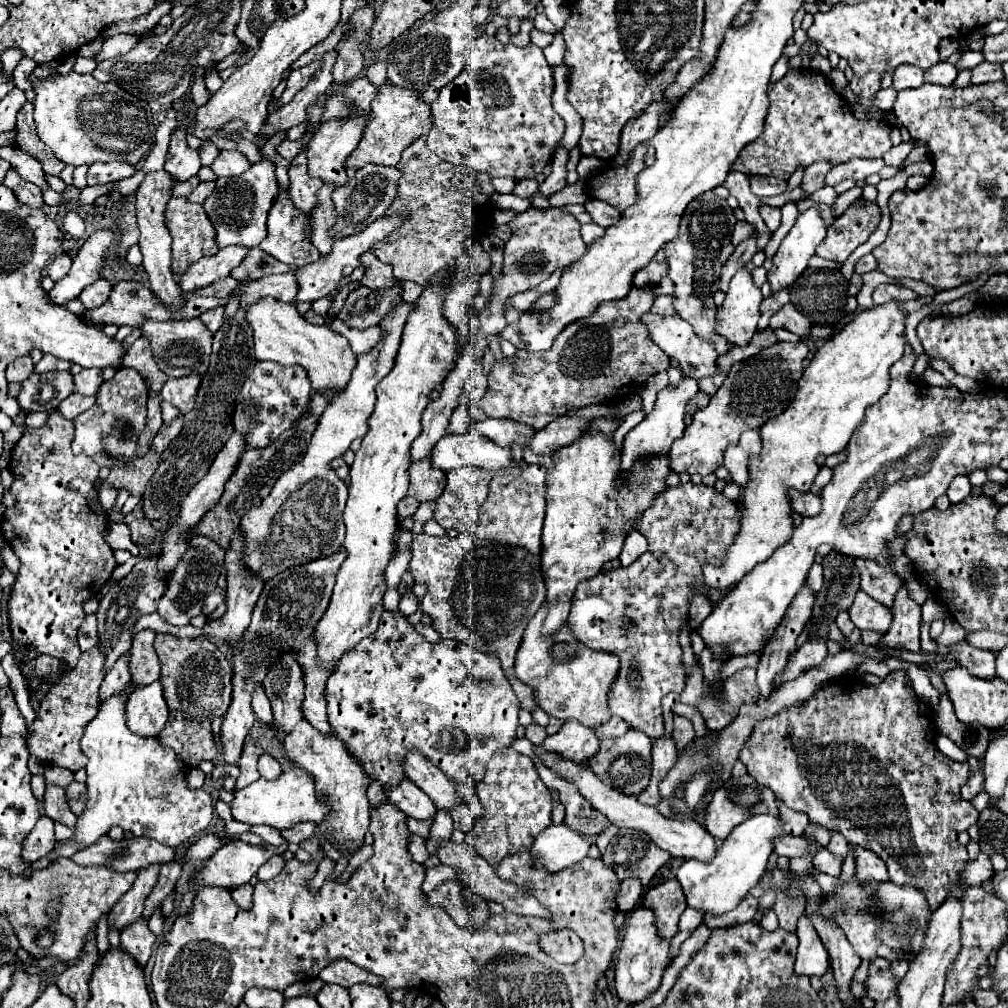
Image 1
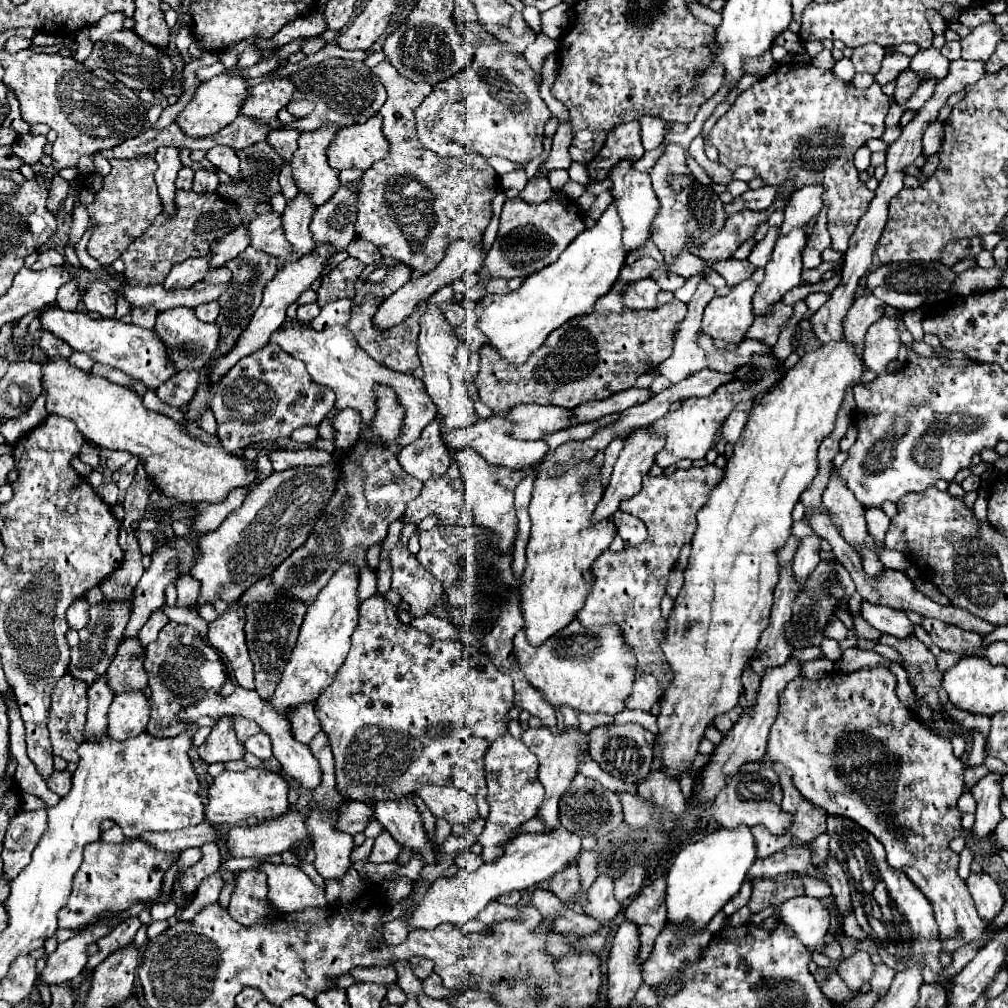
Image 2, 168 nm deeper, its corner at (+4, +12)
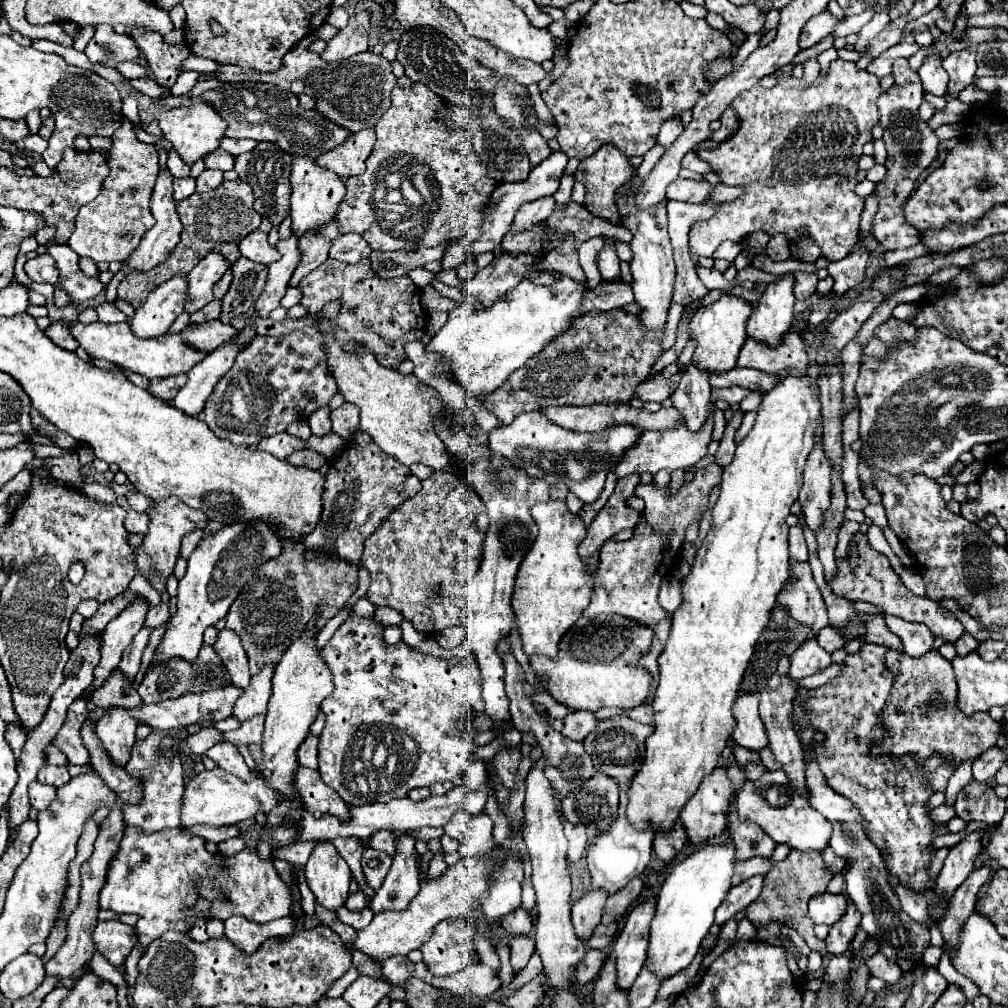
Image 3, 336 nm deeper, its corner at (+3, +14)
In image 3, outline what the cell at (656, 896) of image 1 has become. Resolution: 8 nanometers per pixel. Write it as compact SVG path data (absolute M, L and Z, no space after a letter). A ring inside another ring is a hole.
M650 897L638 903L626 917L626 925L620 937L614 943L616 967L618 967L618 985L630 989L636 975L640 973L646 961L646 949L650 941L650 925L654 919L656 897Z

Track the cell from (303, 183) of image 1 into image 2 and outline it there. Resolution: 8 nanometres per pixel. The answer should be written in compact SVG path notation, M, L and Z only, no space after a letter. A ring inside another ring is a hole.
M297 195L283 213L283 231L285 239L293 245L293 253L285 259L283 265L301 259L313 251L313 237L309 235L309 219L315 213L315 207L303 195Z

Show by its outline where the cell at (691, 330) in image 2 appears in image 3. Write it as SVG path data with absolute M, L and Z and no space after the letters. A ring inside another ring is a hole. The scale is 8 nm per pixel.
M688 339L676 363L680 369L680 379L670 399L676 405L676 409L682 411L684 421L690 427L690 431L698 431L706 419L712 389L708 383L706 369L698 369L694 365L694 341L692 339Z

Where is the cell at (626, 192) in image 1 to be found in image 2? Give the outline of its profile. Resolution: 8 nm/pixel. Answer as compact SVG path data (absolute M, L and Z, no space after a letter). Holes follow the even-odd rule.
M621 161L609 175L609 179L613 181L613 201L617 205L621 223L623 223L623 245L627 247L629 253L639 251L649 239L651 239L651 227L653 227L653 219L659 213L659 199L653 191L651 177L647 173L635 171L631 161Z

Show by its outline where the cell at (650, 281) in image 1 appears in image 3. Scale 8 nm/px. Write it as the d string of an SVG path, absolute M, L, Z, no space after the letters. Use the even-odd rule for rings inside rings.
M678 261L676 267L676 283L674 283L674 295L672 301L688 305L690 301L706 295L708 289L698 277L698 271L692 261Z

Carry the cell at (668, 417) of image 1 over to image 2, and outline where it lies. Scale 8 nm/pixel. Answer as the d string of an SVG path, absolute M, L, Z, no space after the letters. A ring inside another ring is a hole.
M639 427L639 429L635 429L635 431L625 439L625 447L623 447L623 451L621 451L621 455L619 455L619 459L617 459L617 463L615 463L615 469L613 469L613 475L611 475L611 481L609 481L609 487L607 487L607 491L603 493L603 499L599 501L599 505L597 505L595 513L593 513L593 519L591 519L593 525L599 523L599 521L607 521L607 519L619 509L619 505L621 505L625 499L633 497L633 495L641 489L641 479L643 479L643 475L649 473L649 467L651 467L653 461L655 461L655 453L657 453L663 445L665 445L665 437L655 435L655 433L651 431L651 427Z

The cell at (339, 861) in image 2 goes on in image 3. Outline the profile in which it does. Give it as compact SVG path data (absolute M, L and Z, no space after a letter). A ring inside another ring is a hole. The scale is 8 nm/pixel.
M322 841L314 847L306 863L306 879L316 901L330 911L344 905L350 895L350 867L330 841Z

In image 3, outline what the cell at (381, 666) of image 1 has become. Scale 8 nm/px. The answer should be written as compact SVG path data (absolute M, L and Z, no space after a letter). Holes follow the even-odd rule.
M350 615L334 633L334 637L326 643L326 647L322 649L322 655L326 659L326 663L330 665L330 671L334 675L334 691L330 697L326 697L320 705L322 713L326 715L326 727L320 735L320 745L318 745L318 771L322 775L322 781L326 785L330 785L348 805L366 805L366 803L386 803L398 797L406 797L408 791L416 789L416 787L430 787L436 781L452 781L454 785L466 785L472 791L478 789L490 789L490 779L488 779L488 769L486 763L480 761L474 755L474 733L468 731L468 720L474 717L476 713L484 711L484 701L482 701L482 675L480 669L476 665L476 661L464 659L464 657L434 657L434 655L424 655L416 649L412 649L410 645L406 645L404 641L398 641L394 645L388 645L384 641L384 625L376 623L374 617L358 617L358 615Z

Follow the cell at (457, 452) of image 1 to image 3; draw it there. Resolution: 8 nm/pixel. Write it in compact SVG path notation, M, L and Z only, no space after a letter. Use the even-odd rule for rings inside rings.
M540 411L522 413L510 425L500 425L488 433L488 449L510 459L518 467L526 469L534 477L546 477L552 483L566 483L566 487L580 497L584 503L594 503L604 489L606 473L612 463L616 463L626 449L630 449L640 439L640 433L632 425L618 425L598 433L574 433L556 423L548 421ZM566 463L578 463L578 481L572 481L566 471Z

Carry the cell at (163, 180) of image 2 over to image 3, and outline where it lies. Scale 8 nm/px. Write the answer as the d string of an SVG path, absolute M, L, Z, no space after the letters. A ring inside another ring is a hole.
M168 167L160 169L160 175L158 175L158 181L156 181L156 187L154 187L154 193L152 193L152 201L150 201L150 211L156 219L156 225L142 237L138 249L130 255L128 261L124 261L128 265L130 271L138 269L138 271L148 271L152 269L154 265L162 263L170 251L176 247L176 243L180 241L180 233L182 233L182 223L178 219L178 213L176 213L176 203L174 203L174 197L172 197L172 183L174 183L174 177L170 173Z

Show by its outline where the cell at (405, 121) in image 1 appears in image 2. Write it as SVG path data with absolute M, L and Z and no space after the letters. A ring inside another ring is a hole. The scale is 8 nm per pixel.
M375 115L363 125L341 127L327 147L327 161L333 169L367 171L375 161L387 155L385 137L381 135L381 115Z

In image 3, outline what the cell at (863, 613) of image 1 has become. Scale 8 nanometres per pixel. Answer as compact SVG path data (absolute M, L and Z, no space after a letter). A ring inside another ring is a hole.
M884 615L884 619L886 619L888 629L900 637L904 651L910 653L910 657L920 657L920 655L932 651L934 635L930 633L930 629L926 625L910 623L900 617L892 617L892 615Z

